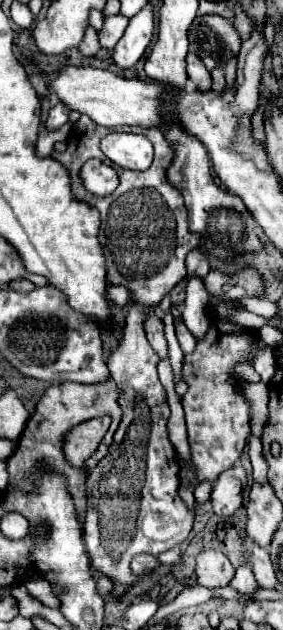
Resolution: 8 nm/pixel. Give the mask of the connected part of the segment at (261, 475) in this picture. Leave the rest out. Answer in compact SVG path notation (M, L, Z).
M249 435L249 455L251 455L251 463L253 463L253 479L265 483L265 459L261 453L261 439L257 435Z

